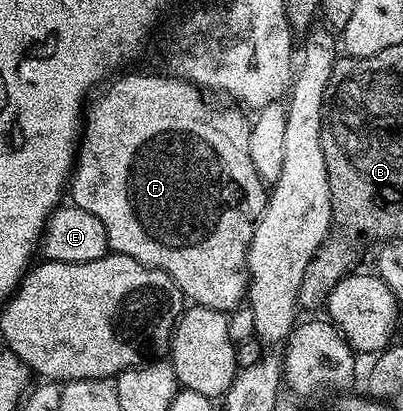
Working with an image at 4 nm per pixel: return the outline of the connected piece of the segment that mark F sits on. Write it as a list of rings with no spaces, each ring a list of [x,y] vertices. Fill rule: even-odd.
[[[130,73],[119,74],[113,81],[107,82],[89,100],[88,110],[84,115],[84,130],[80,135],[80,150],[77,152],[76,162],[72,168],[72,178],[68,184],[69,198],[70,195],[74,198],[71,199],[73,206],[91,211],[96,217],[100,217],[100,225],[104,225],[104,233],[110,242],[111,252],[127,255],[149,267],[159,267],[164,273],[168,273],[168,277],[172,277],[174,284],[182,290],[183,296],[191,304],[229,313],[247,298],[246,246],[250,243],[252,221],[257,220],[260,214],[259,209],[265,208],[268,202],[267,188],[256,173],[252,165],[252,157],[248,153],[251,120],[245,119],[241,115],[243,114],[241,110],[238,112],[226,107],[221,111],[220,108],[206,103],[207,96],[188,79],[181,77],[165,79],[162,75],[126,74]]]

